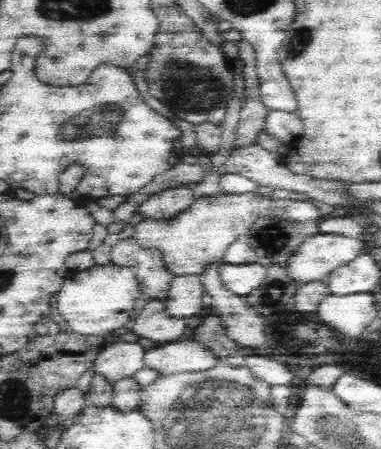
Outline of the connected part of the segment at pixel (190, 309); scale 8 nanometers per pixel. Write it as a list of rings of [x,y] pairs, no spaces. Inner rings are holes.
[[[198,274],[176,276],[163,302],[164,310],[169,316],[198,315],[204,309],[204,291]]]

